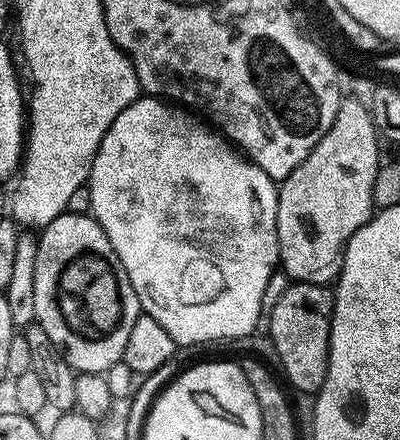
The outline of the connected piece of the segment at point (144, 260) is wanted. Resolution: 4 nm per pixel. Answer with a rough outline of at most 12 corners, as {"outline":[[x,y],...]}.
{"outline":[[142,95],[91,215],[174,345],[256,333],[278,185]]}

